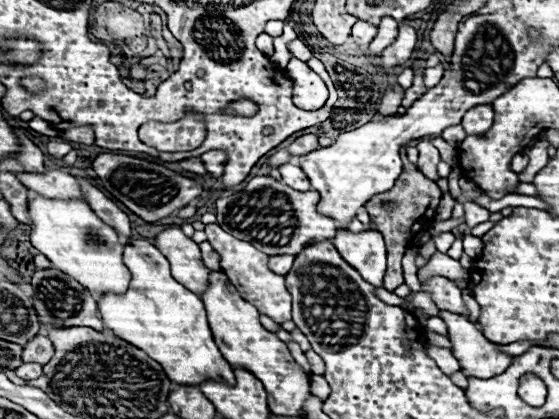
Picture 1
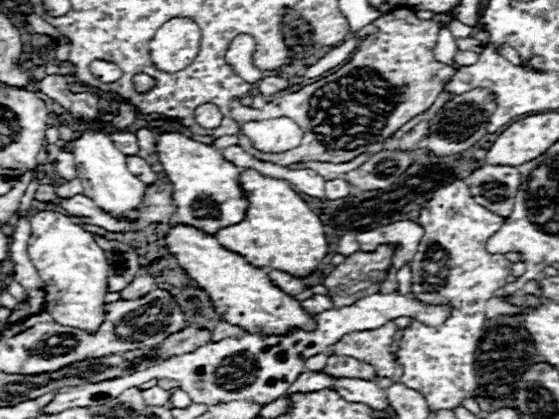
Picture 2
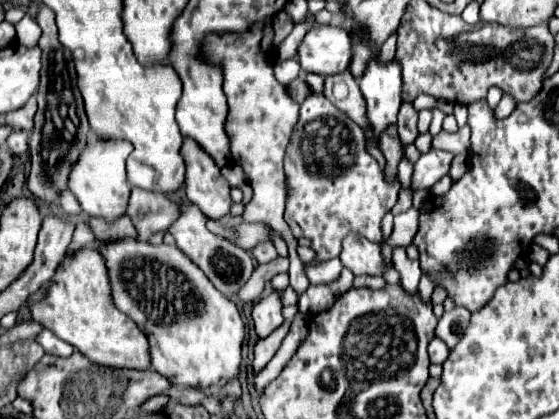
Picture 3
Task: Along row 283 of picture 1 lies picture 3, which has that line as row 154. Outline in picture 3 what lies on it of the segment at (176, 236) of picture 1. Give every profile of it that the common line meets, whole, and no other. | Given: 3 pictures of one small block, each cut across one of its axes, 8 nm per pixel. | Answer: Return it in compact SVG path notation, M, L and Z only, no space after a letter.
M184 138L180 154L184 154L186 164L184 188L188 200L212 220L226 216L230 212L230 184L220 176L216 162L192 138Z

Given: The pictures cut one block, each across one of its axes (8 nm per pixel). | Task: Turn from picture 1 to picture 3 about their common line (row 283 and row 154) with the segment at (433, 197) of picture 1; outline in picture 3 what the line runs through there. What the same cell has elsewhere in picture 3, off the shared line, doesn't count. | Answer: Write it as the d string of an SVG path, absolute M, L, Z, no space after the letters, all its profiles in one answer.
M390 126L382 138L380 138L380 150L386 158L386 166L384 166L384 174L388 178L388 182L396 182L398 180L398 164L404 156L404 148L402 148L402 142L398 138L398 132L396 132L396 126Z

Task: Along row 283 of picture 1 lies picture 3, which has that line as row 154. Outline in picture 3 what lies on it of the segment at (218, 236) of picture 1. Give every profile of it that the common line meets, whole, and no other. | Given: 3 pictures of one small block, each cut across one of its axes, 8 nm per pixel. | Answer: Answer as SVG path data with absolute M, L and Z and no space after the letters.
M266 18L262 24L254 24L248 32L244 34L224 34L224 36L216 36L210 34L204 38L204 48L202 54L210 64L222 64L223 68L223 91L228 98L228 118L226 118L226 130L228 130L228 138L232 138L230 142L230 152L232 152L232 160L236 164L242 166L248 184L254 190L254 196L250 200L250 204L244 208L244 222L268 222L268 226L272 226L272 230L276 230L286 246L288 246L288 254L290 254L290 286L296 290L296 294L302 294L310 282L308 276L304 272L302 260L296 254L296 238L292 236L292 232L288 230L288 224L284 222L282 214L284 214L284 206L286 206L286 192L284 192L284 168L282 168L282 160L284 160L284 152L292 134L292 128L298 120L298 104L288 98L284 86L274 78L272 74L272 60L270 60L270 52L272 52L272 20Z

